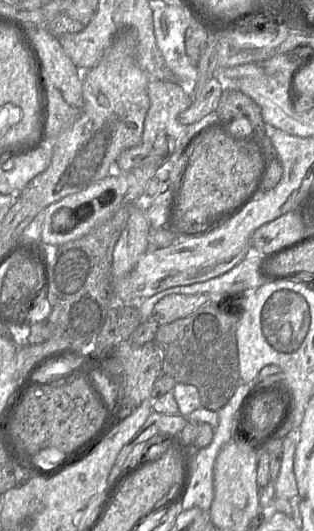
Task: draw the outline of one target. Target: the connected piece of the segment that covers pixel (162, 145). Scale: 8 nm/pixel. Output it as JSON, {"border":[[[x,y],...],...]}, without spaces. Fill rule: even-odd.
{"border":[[[150,79],[147,85],[150,106],[144,120],[142,139],[139,144],[119,155],[116,163],[120,172],[128,172],[145,165],[161,166],[166,161],[178,162],[183,152],[188,149],[190,142],[201,132],[198,130],[188,137],[188,125],[178,120],[179,115],[193,102],[190,87],[192,86],[180,84],[177,81]]]}

